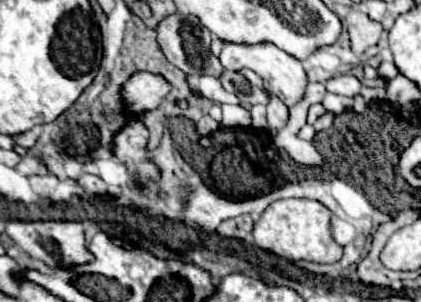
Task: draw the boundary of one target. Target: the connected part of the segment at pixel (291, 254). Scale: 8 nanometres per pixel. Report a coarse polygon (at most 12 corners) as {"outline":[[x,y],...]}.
{"outline":[[276,200],[252,234],[292,262],[338,262],[332,212],[318,200]]}

